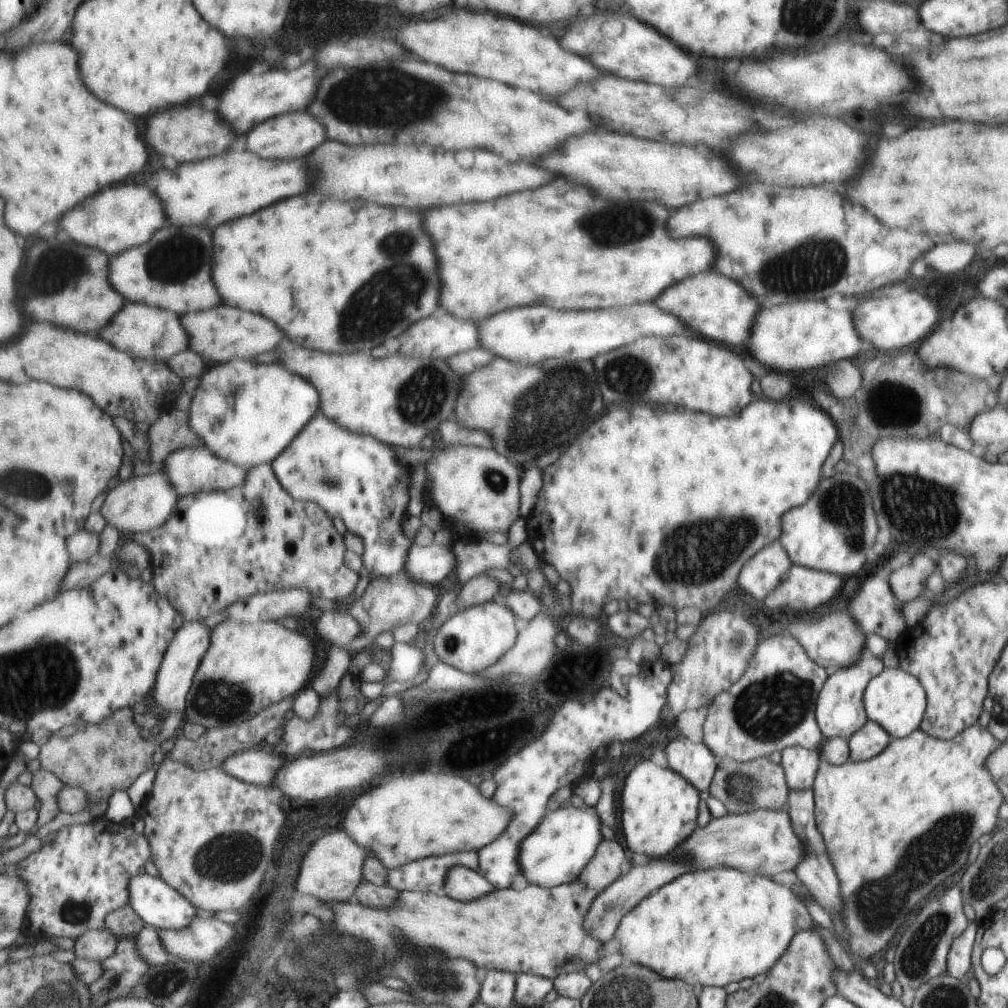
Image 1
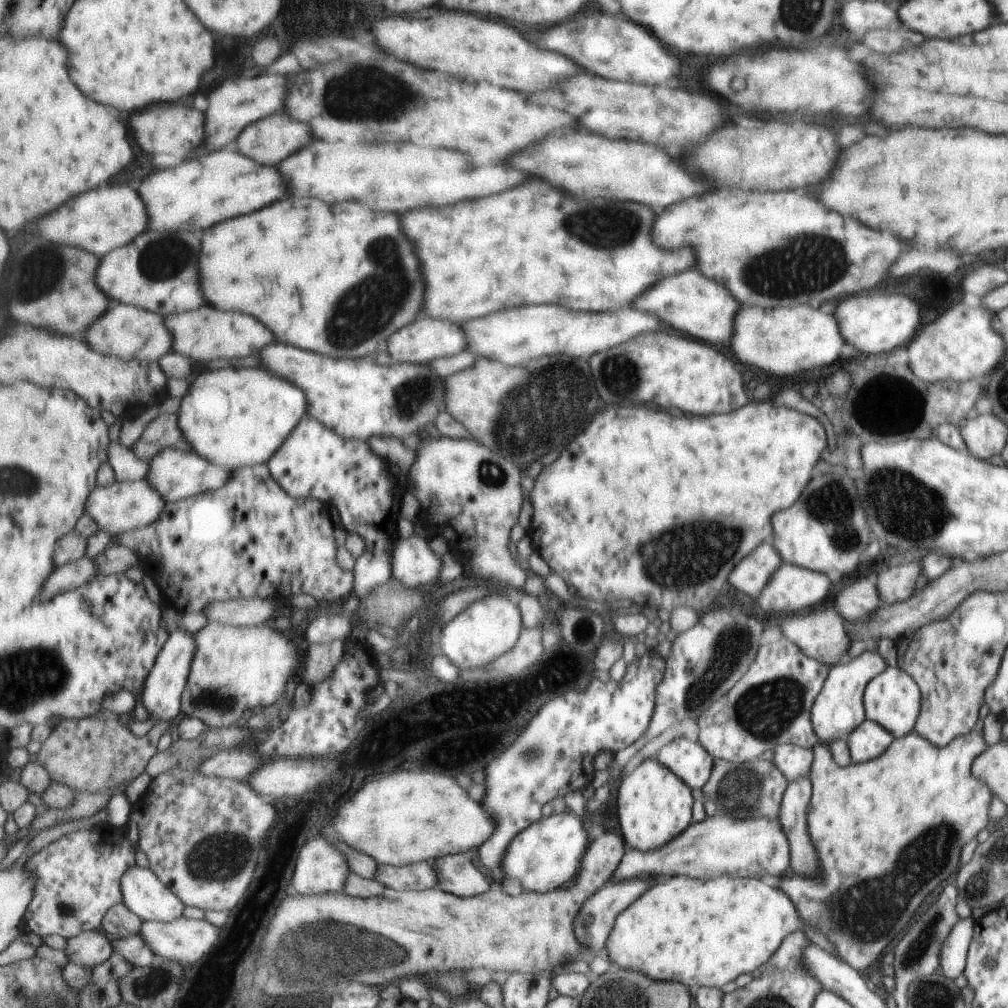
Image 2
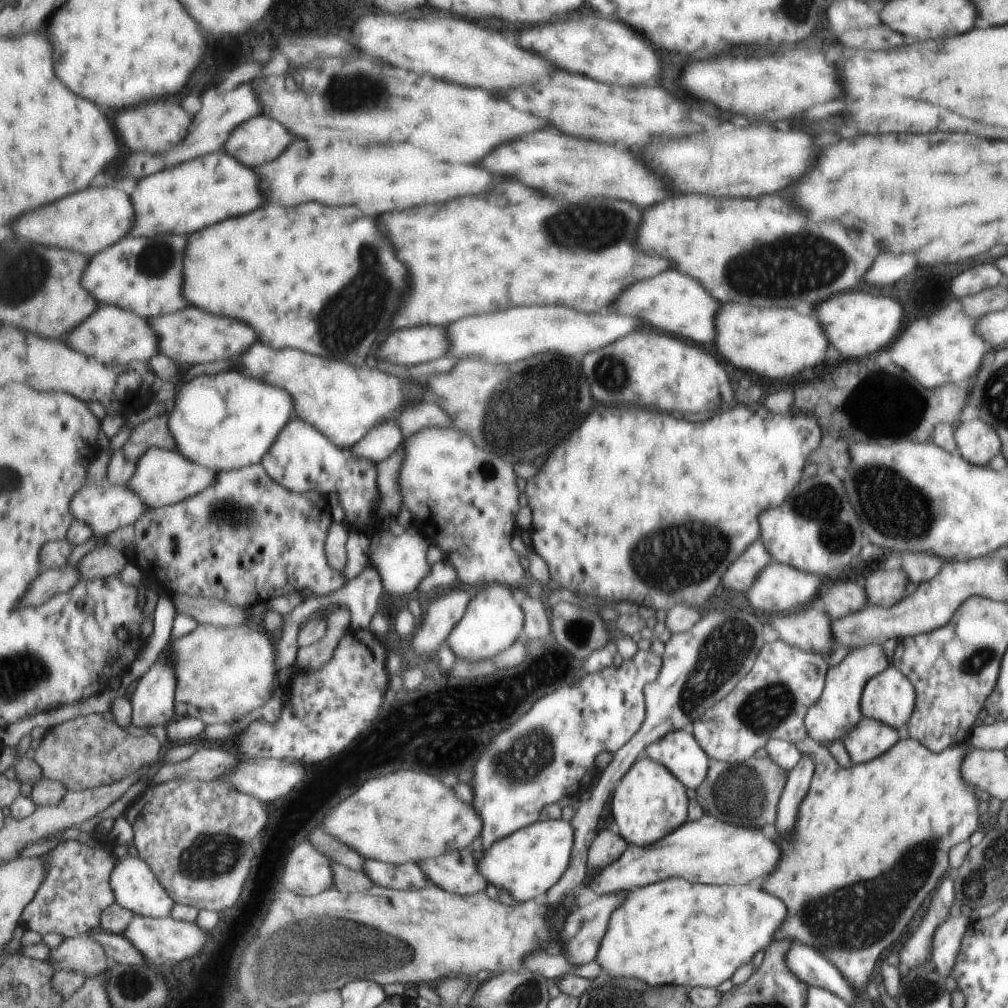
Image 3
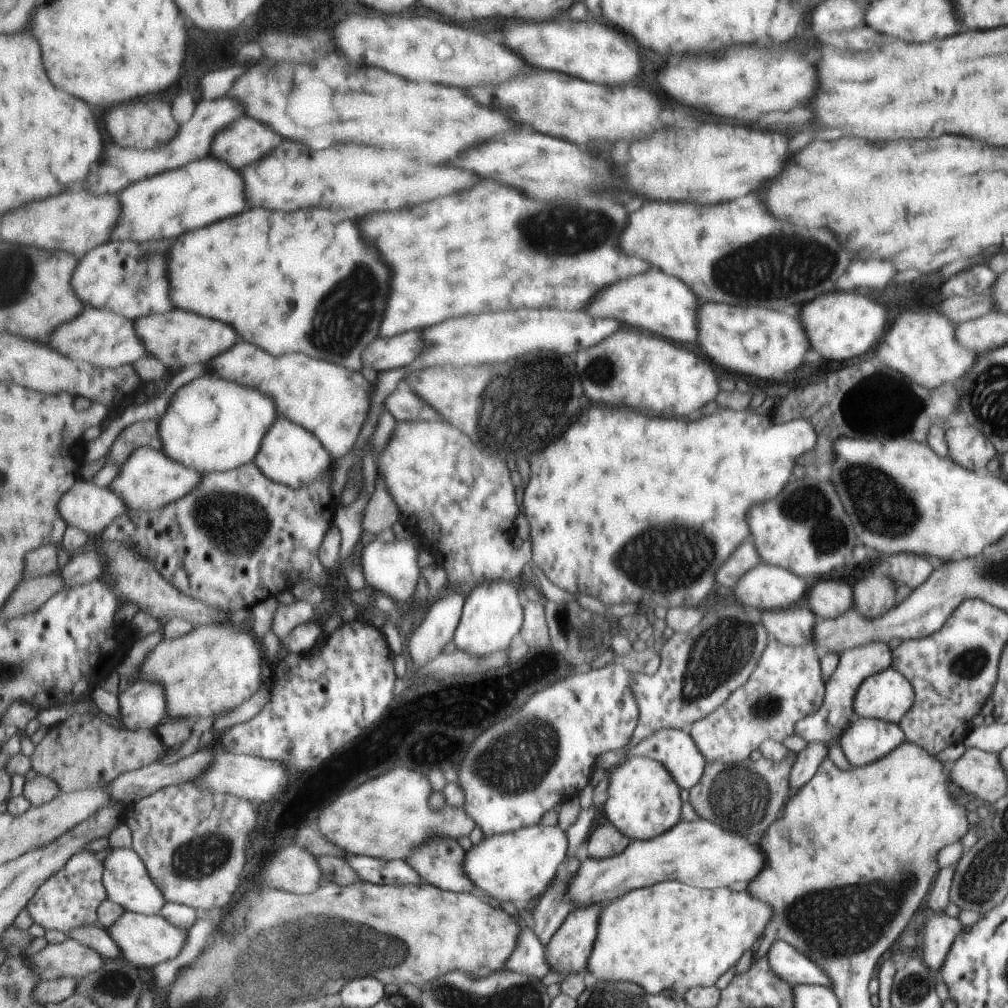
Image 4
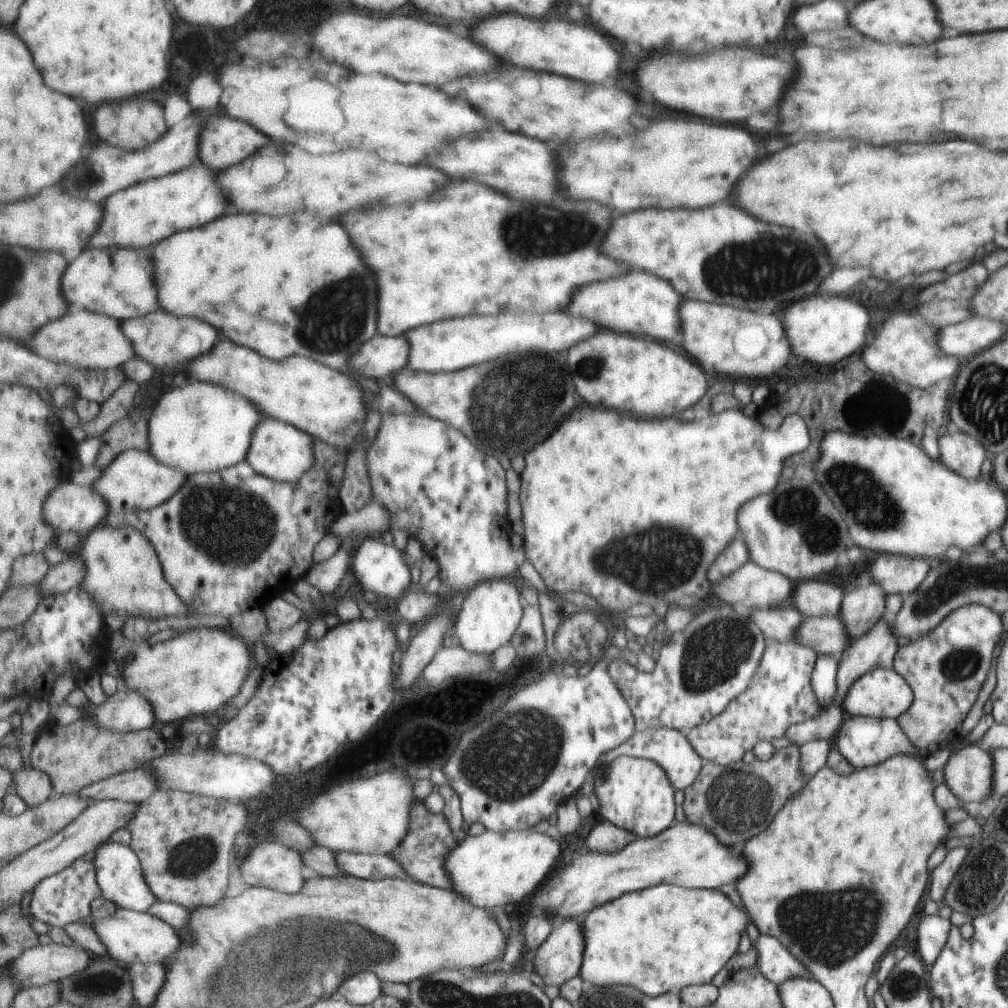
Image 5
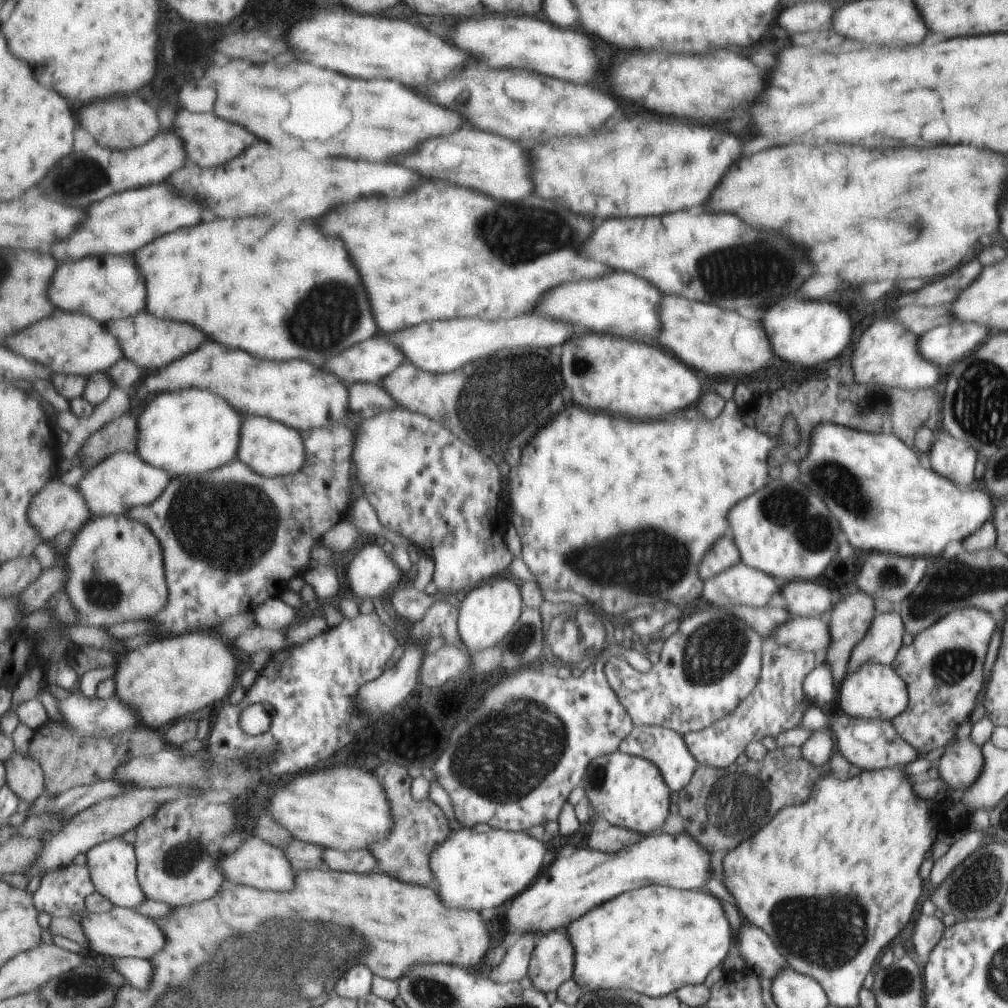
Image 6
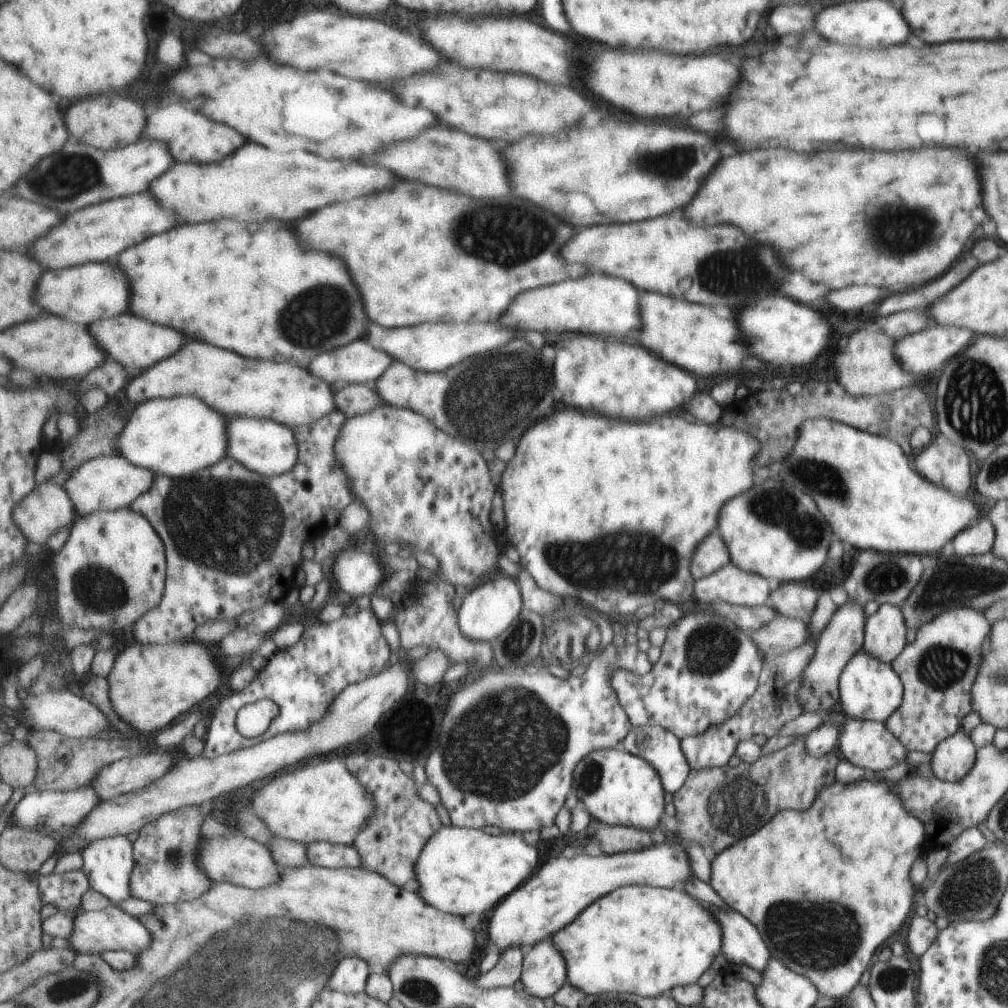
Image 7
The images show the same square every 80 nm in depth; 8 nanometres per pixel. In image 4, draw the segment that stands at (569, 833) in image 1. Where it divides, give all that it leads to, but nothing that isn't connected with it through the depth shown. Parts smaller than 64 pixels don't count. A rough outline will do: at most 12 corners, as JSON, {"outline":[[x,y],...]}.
{"outline":[[557,824],[484,836],[463,870],[483,900],[527,904],[568,840]]}

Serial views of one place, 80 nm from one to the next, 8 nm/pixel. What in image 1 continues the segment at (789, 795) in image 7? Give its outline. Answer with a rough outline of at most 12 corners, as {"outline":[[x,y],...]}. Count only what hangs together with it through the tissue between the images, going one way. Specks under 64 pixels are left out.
{"outline":[[768,757],[717,760],[709,786],[727,813],[782,810],[784,770]]}

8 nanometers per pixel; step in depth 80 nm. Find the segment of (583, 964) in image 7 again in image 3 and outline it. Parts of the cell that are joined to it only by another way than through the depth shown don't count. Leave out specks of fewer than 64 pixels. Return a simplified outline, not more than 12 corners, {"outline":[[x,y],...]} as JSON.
{"outline":[[669,878],[609,916],[601,974],[713,987],[775,937],[759,886]]}

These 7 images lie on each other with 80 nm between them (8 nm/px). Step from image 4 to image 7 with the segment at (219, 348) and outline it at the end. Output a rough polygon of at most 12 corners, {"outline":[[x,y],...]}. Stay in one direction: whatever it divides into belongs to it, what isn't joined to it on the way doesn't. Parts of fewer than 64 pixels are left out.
{"outline":[[118,314],[88,325],[109,359],[139,376],[181,332]]}

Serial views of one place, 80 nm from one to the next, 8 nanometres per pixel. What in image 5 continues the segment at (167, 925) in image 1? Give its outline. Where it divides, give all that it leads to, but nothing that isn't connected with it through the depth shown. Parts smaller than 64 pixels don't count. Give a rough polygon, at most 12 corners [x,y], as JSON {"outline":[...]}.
{"outline":[[119,842],[97,850],[103,897],[147,913],[157,896],[140,856]]}

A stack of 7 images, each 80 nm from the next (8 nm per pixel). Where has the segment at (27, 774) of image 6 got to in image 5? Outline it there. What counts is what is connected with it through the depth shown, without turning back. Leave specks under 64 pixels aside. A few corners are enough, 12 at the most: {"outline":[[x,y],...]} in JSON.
{"outline":[[34,767],[14,774],[29,808],[56,794],[51,778]]}

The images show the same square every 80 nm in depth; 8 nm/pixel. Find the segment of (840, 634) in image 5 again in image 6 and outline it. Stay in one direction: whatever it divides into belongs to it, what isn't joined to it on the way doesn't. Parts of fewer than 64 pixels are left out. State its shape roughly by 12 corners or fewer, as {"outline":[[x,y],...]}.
{"outline":[[826,617],[787,618],[767,643],[812,651],[822,661]]}

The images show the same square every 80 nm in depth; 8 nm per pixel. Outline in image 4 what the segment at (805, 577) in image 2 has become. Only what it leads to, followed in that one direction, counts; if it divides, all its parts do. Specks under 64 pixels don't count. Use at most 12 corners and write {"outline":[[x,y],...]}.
{"outline":[[765,563],[730,589],[743,607],[793,606],[801,577]]}

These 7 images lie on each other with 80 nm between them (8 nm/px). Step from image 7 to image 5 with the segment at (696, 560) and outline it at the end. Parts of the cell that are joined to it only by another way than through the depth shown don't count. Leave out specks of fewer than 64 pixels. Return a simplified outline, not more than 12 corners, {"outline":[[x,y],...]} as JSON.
{"outline":[[737,534],[707,568],[709,582],[721,582],[749,562],[748,548]]}

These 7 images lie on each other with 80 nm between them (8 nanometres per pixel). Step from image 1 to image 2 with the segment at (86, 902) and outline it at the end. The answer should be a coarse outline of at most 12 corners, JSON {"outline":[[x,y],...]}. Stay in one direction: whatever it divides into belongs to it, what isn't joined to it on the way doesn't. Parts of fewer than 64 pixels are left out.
{"outline":[[103,824],[26,862],[25,923],[41,938],[100,930],[137,866]]}

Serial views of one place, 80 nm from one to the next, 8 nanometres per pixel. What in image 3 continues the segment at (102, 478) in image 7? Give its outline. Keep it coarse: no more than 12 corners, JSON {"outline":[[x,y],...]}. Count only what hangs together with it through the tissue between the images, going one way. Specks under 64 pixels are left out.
{"outline":[[147,448],[126,484],[153,509],[213,486],[217,470]]}

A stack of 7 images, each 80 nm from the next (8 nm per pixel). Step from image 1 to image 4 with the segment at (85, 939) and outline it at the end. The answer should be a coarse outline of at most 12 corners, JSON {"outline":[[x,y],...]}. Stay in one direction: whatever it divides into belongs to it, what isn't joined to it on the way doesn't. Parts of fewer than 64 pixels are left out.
{"outline":[[71,937],[29,960],[41,981],[80,979],[103,958]]}

